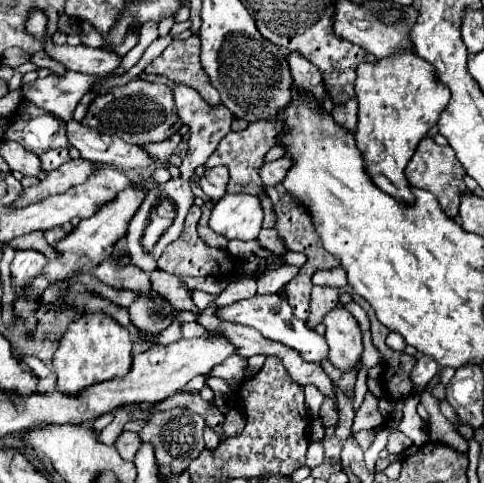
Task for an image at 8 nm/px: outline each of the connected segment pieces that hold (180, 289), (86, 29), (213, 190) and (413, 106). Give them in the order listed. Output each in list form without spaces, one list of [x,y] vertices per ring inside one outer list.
[[[156,270],[152,272],[150,276],[152,280],[152,288],[164,296],[176,310],[190,310],[190,312],[196,312],[196,306],[188,294],[188,288],[172,274],[164,272],[164,270]]]
[[[86,22],[80,26],[80,40],[83,45],[92,48],[102,48],[104,45],[102,34]]]
[[[216,166],[204,172],[200,178],[200,188],[206,196],[210,196],[214,202],[220,200],[226,194],[226,182],[228,182],[228,170],[224,166]]]
[[[412,48],[394,52],[372,64],[356,68],[356,98],[358,98],[358,126],[356,144],[366,160],[366,172],[396,200],[412,202],[412,192],[404,176],[404,168],[412,158],[418,142],[438,122],[448,106],[450,92],[438,80],[436,70],[426,60],[418,58]]]

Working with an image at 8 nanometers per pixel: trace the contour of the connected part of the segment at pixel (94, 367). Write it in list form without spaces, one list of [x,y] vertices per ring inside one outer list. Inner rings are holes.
[[[102,312],[80,316],[72,322],[54,352],[54,372],[58,376],[58,390],[74,396],[92,384],[126,376],[132,368],[132,336]]]

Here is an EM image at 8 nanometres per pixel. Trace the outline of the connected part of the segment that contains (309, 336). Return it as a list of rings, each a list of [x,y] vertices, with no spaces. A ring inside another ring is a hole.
[[[256,294],[248,300],[238,300],[238,302],[228,304],[228,306],[218,306],[216,316],[220,320],[226,320],[226,322],[246,324],[250,328],[256,328],[258,332],[262,332],[262,336],[266,336],[270,340],[278,340],[282,344],[288,344],[290,348],[296,348],[300,354],[304,354],[304,360],[308,360],[308,362],[320,362],[322,358],[328,356],[326,340],[320,334],[316,334],[314,330],[310,330],[302,320],[298,320],[292,314],[290,304],[284,298],[280,298],[278,294],[270,294],[270,296]]]

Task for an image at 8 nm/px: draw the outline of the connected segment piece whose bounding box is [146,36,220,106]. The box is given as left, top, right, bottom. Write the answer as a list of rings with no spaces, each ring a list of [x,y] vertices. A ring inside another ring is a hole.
[[[190,36],[188,40],[172,42],[148,68],[148,74],[160,74],[168,80],[182,82],[192,86],[204,96],[212,106],[220,104],[220,96],[216,88],[212,88],[210,78],[206,76],[200,64],[200,40],[198,36]]]

